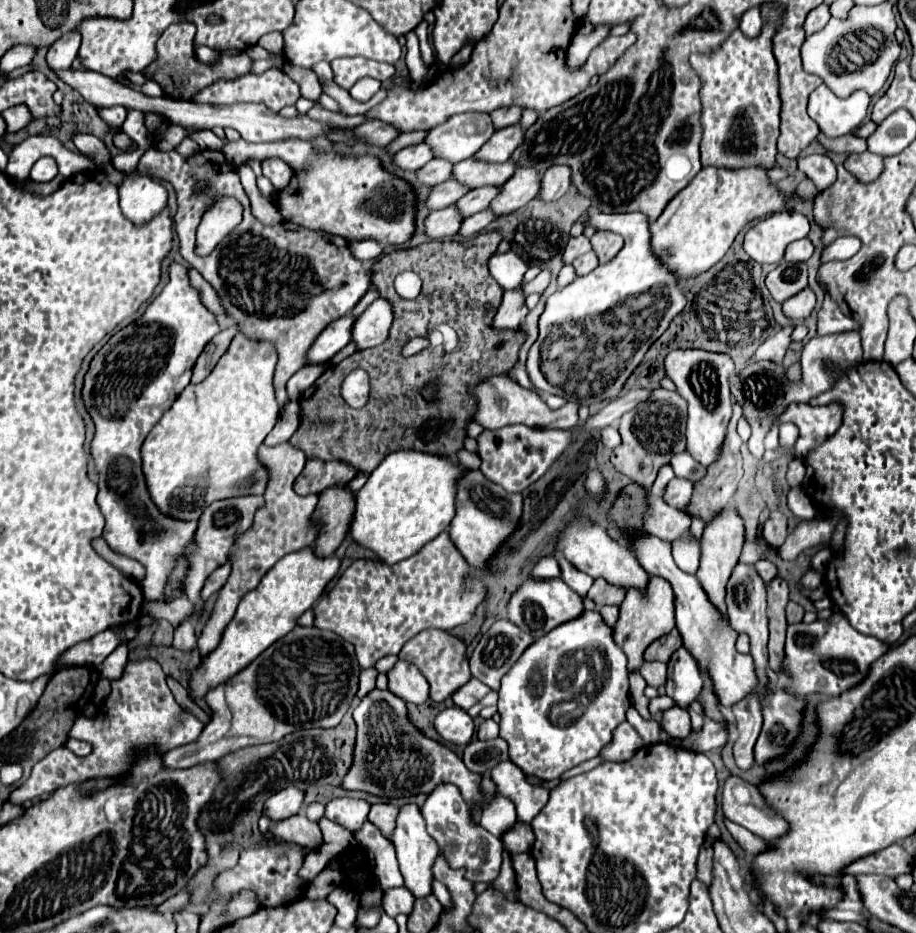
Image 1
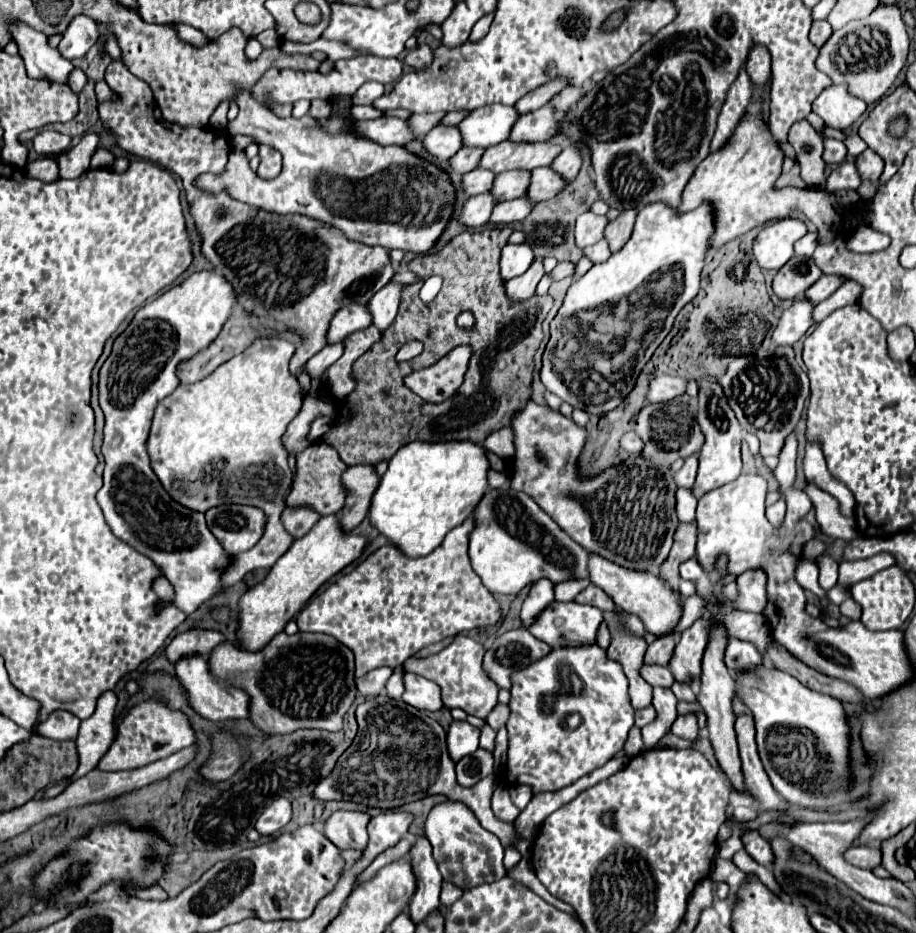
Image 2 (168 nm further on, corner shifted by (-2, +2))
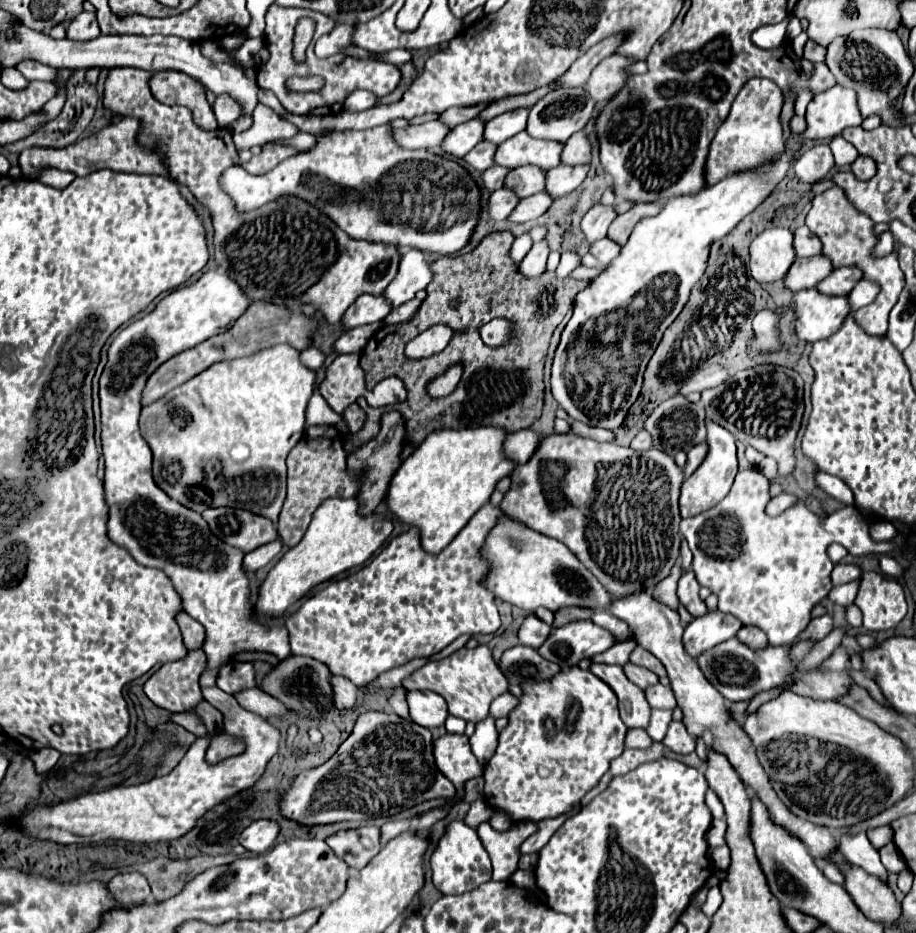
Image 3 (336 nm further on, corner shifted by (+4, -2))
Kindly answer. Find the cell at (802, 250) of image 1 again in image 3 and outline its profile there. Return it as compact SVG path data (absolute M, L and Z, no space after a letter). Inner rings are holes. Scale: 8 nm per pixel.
M801 226L795 230L795 254L797 258L821 254L821 242L815 234L811 234L807 226Z

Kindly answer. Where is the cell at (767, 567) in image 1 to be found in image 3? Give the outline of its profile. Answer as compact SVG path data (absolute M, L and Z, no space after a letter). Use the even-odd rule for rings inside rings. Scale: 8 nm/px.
M687 570L681 578L679 578L679 588L677 588L677 596L681 600L681 604L693 614L693 616L705 616L709 612L707 604L699 598L699 582L695 580L693 570Z

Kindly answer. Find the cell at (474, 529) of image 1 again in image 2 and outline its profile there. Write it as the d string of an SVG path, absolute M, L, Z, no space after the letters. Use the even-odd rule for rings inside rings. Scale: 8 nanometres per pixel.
M511 488L503 490L489 490L483 496L483 502L475 508L475 522L479 526L471 532L469 540L469 558L473 564L473 570L479 574L483 580L485 588L491 594L511 594L517 596L525 586L531 586L539 582L541 578L551 580L555 586L565 582L565 580L583 580L589 578L587 572L587 562L589 554L575 542L571 540L537 504L533 498L529 498L523 492L515 492Z

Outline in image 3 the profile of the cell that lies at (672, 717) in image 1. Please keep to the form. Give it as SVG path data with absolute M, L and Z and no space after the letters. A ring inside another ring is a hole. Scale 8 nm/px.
M675 720L669 724L663 744L677 754L691 754L695 750L695 738L689 738L689 732L685 732L685 724Z

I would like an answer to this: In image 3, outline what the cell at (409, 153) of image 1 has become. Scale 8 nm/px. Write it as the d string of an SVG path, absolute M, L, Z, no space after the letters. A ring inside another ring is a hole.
M481 120L463 122L463 124L449 130L449 138L445 138L445 142L441 142L441 148L451 156L461 158L475 144L481 142L481 132L483 132L483 122Z

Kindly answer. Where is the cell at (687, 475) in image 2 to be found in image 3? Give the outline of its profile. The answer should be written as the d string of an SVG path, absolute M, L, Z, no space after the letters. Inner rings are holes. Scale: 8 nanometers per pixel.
M703 442L703 444L697 444L697 446L693 446L693 448L689 450L689 454L687 454L687 464L685 464L685 468L683 468L683 476L685 476L685 478L689 478L689 476L697 470L697 466L703 462L705 454L707 454L707 444L705 444L705 442Z

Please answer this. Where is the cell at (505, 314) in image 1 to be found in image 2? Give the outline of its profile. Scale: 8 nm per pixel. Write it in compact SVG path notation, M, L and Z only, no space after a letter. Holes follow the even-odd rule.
M535 258L535 262L529 266L527 272L523 272L521 276L515 276L515 278L505 282L509 298L513 302L523 302L523 300L531 298L535 294L535 288L539 284L539 280L543 278L543 274L545 274L543 258Z

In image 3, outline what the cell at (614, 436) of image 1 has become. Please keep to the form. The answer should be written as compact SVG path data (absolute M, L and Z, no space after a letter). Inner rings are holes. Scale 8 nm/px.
M641 430L641 432L631 440L631 448L633 448L633 450L649 450L649 448L651 448L651 436L649 436L645 430Z

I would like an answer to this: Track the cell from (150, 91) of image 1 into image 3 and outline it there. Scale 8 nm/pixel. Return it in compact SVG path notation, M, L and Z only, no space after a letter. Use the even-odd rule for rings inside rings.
M31 60L19 62L19 64L17 64L17 70L19 70L27 80L49 80L49 82L55 82L55 80L57 80L57 74L59 74L57 68L45 66L45 64L41 64L41 62L37 64L37 62L31 62Z

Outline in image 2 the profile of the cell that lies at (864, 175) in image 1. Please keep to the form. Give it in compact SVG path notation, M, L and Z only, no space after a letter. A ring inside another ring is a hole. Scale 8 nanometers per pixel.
M865 150L855 158L855 166L863 178L863 186L859 188L859 198L867 198L875 194L875 186L883 172L883 160L873 150Z

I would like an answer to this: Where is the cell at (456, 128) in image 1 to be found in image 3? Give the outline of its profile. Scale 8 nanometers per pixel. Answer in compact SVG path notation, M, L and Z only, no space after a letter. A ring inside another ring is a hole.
M517 108L511 112L505 112L501 116L495 116L493 120L485 122L485 130L483 130L483 140L493 142L493 144L501 144L507 138L515 136L517 132L525 130L525 122L527 122L527 108Z

